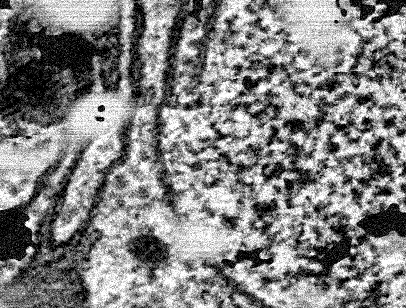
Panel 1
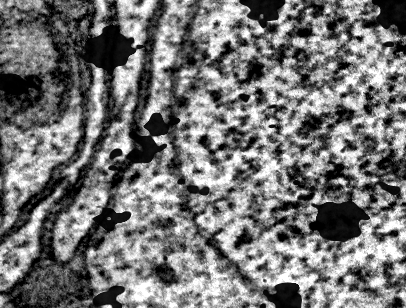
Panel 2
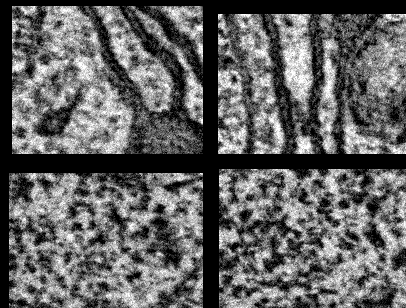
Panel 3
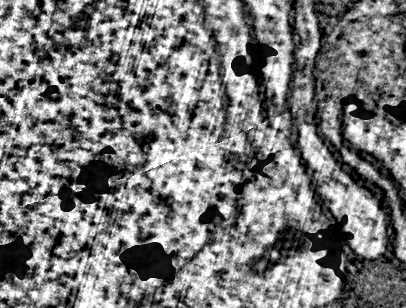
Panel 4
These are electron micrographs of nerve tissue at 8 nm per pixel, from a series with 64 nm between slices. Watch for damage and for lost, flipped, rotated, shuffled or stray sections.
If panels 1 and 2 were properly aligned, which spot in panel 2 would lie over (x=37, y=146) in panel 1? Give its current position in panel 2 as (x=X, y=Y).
(x=55, y=143)

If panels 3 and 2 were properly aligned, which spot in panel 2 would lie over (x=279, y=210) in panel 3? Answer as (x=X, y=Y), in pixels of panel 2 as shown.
(x=344, y=42)

